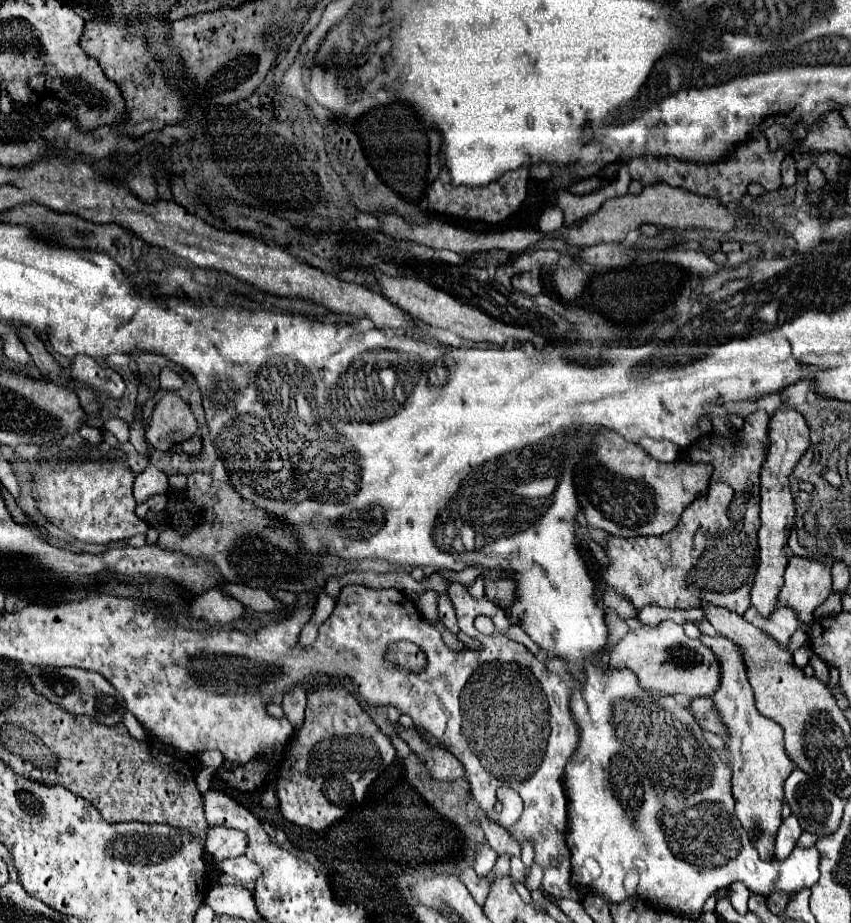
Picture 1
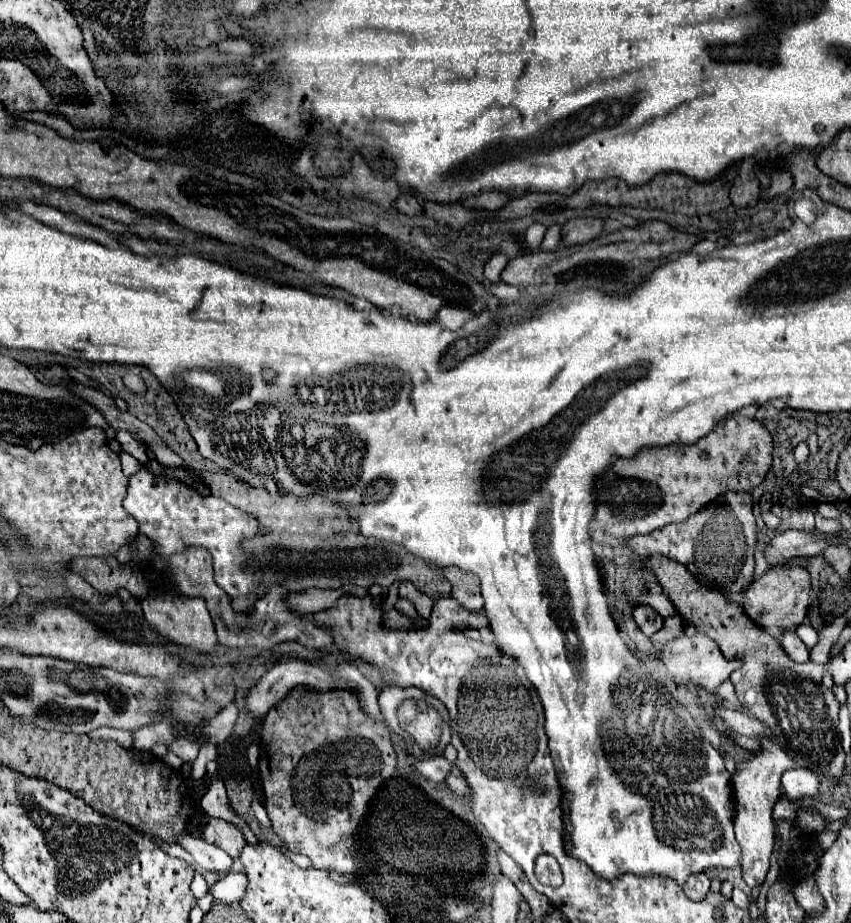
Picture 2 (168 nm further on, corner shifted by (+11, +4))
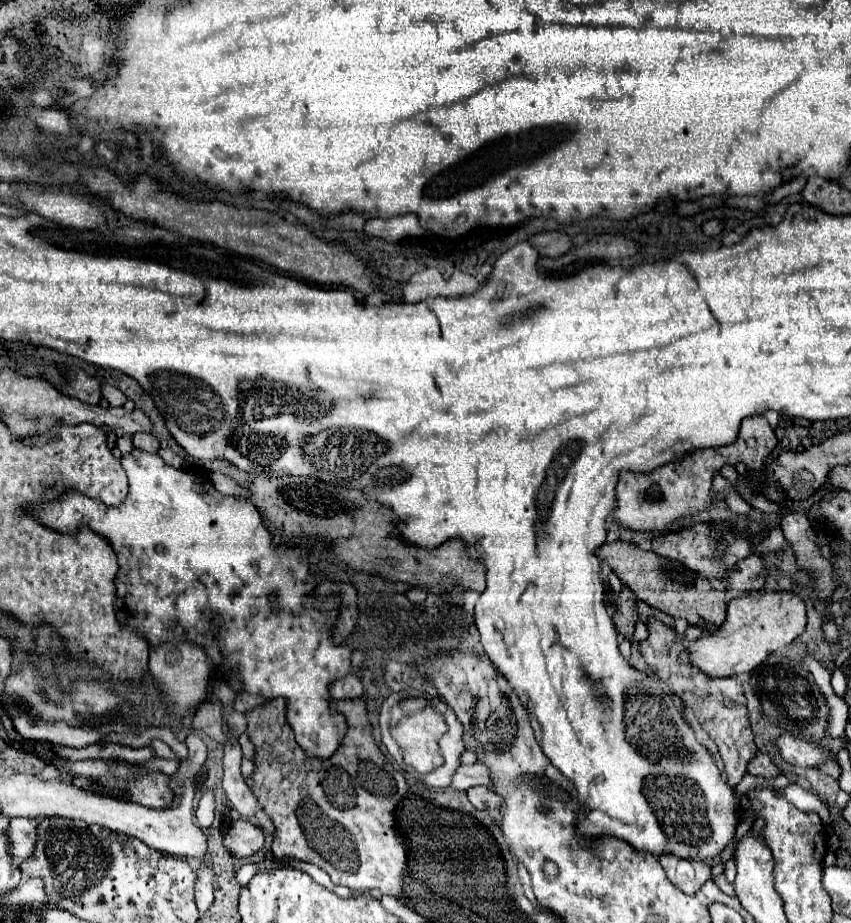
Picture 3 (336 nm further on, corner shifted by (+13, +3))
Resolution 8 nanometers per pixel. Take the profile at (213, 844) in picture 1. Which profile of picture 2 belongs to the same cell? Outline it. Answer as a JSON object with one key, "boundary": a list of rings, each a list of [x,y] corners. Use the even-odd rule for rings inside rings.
{"boundary":[[[206,817],[206,825],[202,829],[202,839],[224,849],[230,857],[238,857],[242,847],[246,845],[242,833],[228,821]]]}

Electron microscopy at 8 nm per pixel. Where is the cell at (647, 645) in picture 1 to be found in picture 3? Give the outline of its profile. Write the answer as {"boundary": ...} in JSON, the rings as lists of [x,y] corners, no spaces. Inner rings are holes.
{"boundary":[[[772,592],[772,594],[746,594],[734,598],[728,604],[728,614],[724,624],[708,638],[704,634],[700,640],[688,646],[692,664],[704,670],[712,678],[748,674],[760,666],[768,654],[782,650],[794,642],[806,626],[806,608],[800,596],[790,592]]]}

